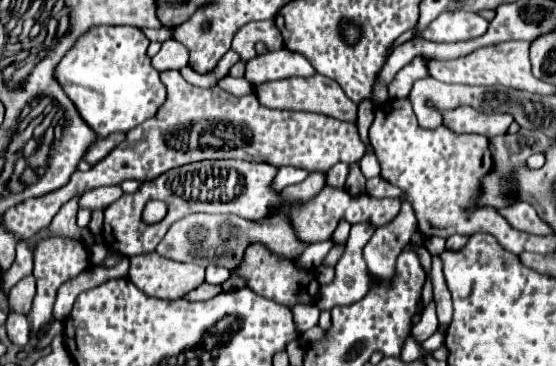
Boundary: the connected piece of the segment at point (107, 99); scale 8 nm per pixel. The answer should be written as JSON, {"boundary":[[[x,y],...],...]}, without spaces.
{"boundary":[[[92,26],[84,36],[80,36],[72,50],[64,54],[64,58],[58,62],[54,76],[64,88],[64,92],[74,102],[78,114],[82,120],[100,136],[108,136],[112,132],[128,132],[130,128],[142,124],[144,120],[152,118],[158,108],[164,104],[166,88],[160,82],[158,72],[152,68],[150,58],[146,56],[150,40],[142,34],[142,30],[134,26]]]}

